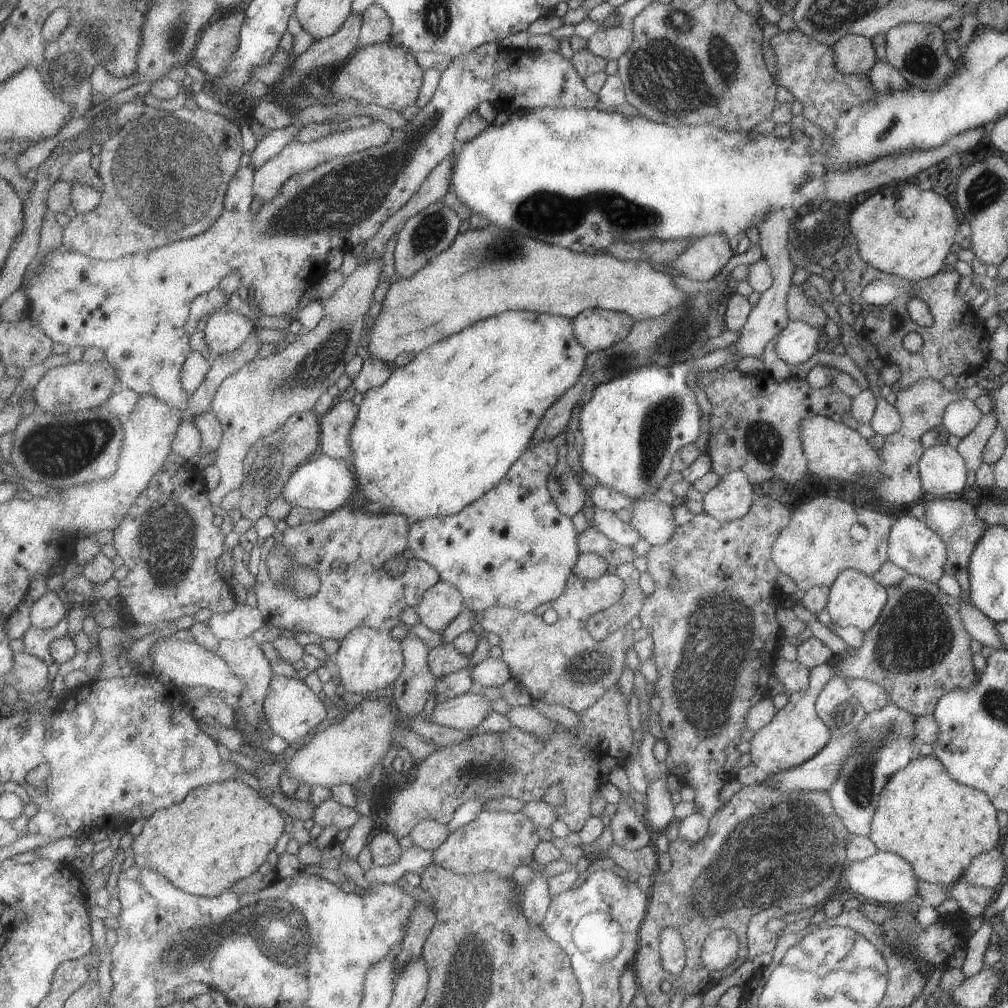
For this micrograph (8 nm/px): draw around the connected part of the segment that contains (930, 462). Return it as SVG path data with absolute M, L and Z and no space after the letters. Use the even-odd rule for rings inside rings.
M945 444L923 449L918 473L923 493L944 497L963 490L967 467L959 453Z

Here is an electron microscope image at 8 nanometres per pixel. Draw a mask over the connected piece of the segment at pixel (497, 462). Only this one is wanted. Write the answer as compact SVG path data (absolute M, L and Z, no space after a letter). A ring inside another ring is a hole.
M505 312L501 316L492 316L468 326L464 331L445 340L436 342L416 355L407 365L397 367L393 376L380 387L373 387L363 394L360 404L360 416L352 430L353 463L355 472L361 476L361 493L369 500L367 506L372 511L396 512L408 516L411 520L429 517L454 515L468 504L475 502L492 488L495 488L511 470L511 467L524 455L539 428L545 413L570 388L573 388L586 366L588 352L578 341L574 320L555 313L542 312Z

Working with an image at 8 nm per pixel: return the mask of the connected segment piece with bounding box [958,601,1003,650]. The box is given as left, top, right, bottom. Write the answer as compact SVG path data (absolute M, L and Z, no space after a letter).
M960 602L959 618L963 623L963 628L967 631L970 638L977 640L979 644L995 649L1003 649L993 621L989 620L975 606L969 603Z

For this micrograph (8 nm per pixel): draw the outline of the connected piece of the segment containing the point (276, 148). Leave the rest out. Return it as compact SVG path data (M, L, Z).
M290 125L284 129L273 129L261 142L257 142L255 150L249 159L248 165L256 172L275 156L279 156L283 149L295 141L296 134L303 127Z

